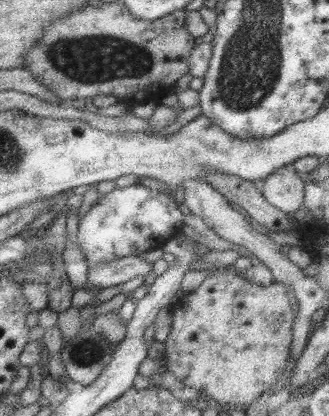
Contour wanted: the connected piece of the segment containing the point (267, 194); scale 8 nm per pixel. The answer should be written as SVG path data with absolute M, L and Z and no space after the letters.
M292 164L277 168L259 184L263 197L273 207L291 215L303 204L304 177L295 172Z

